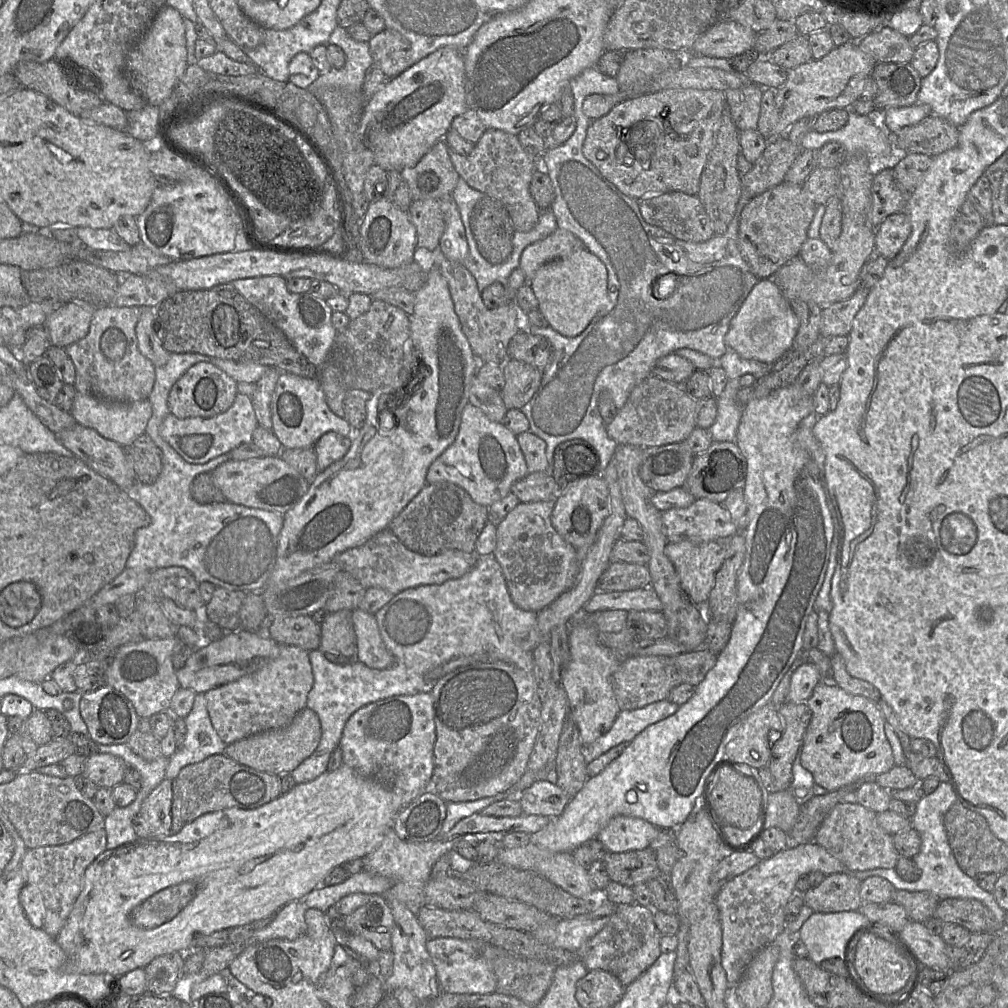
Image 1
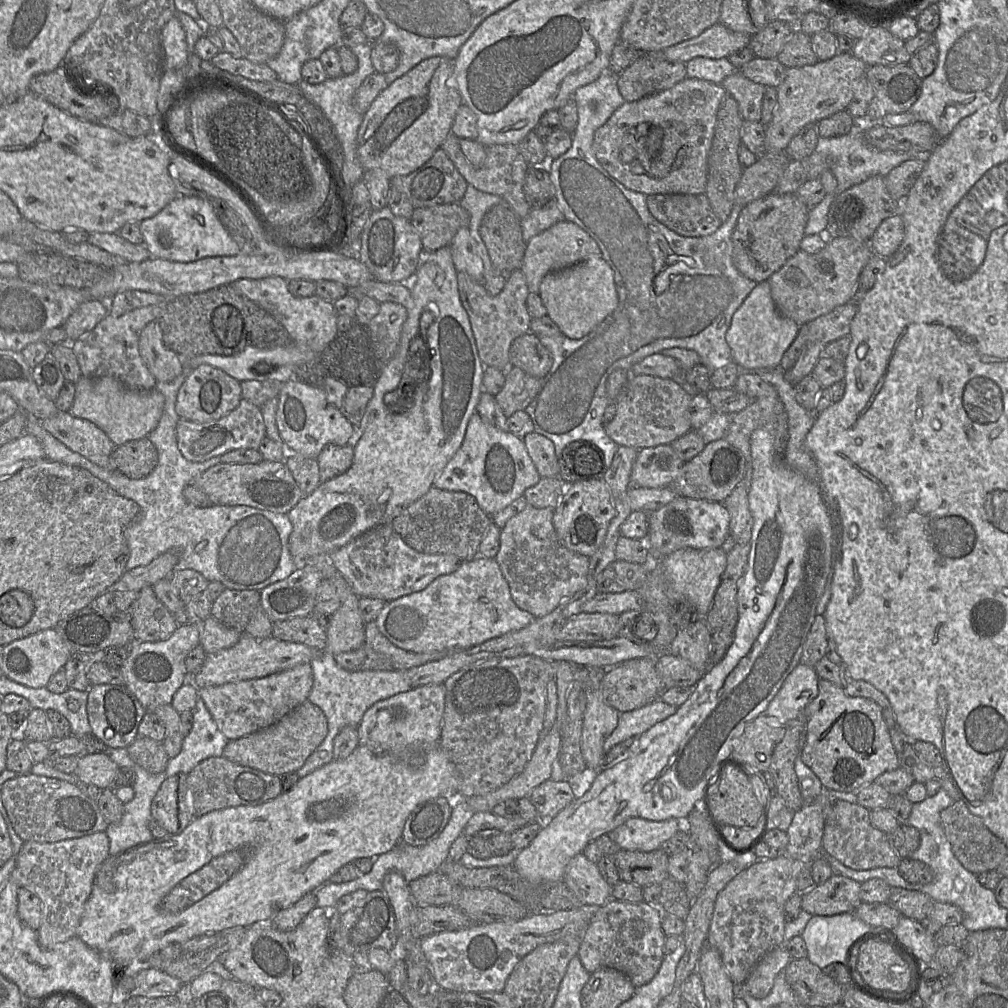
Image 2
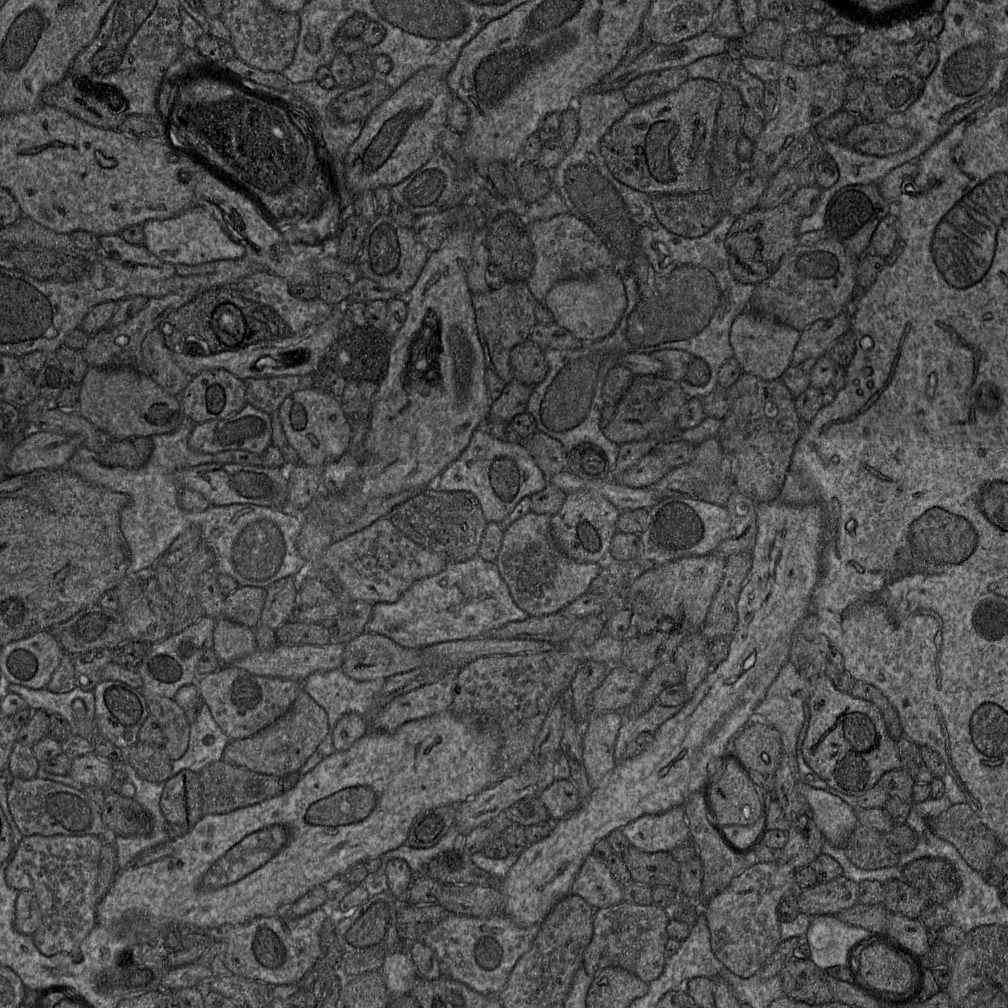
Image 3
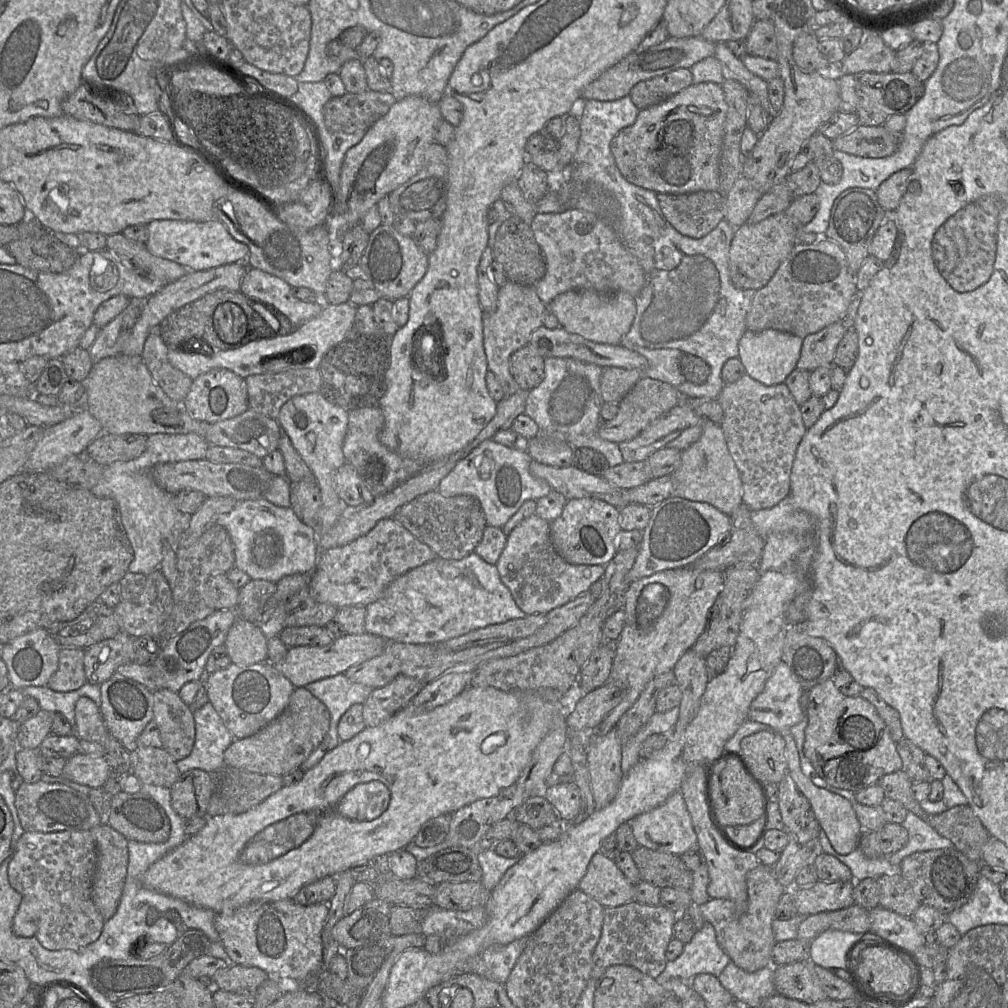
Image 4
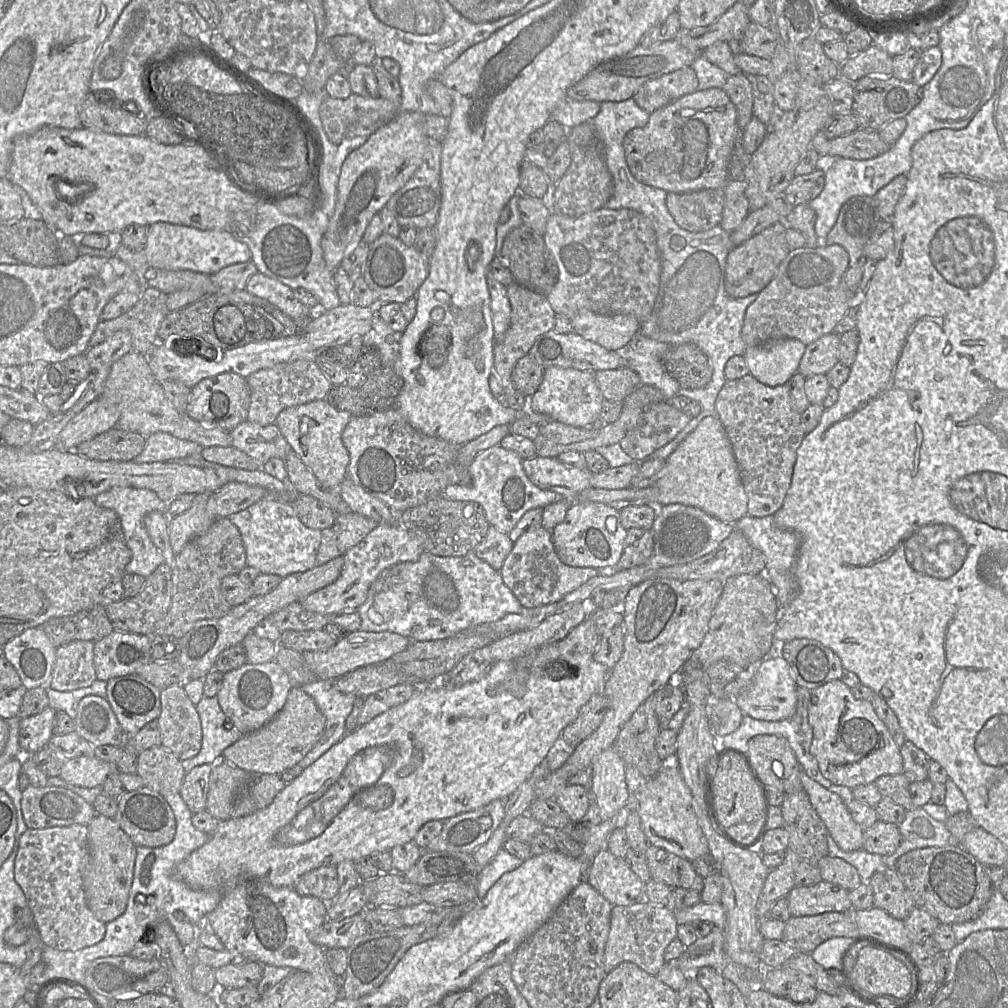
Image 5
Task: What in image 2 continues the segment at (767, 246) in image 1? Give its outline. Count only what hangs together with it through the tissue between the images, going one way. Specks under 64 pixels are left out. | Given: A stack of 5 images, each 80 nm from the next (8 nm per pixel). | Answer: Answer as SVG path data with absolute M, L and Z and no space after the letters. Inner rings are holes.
M775 191L745 205L732 234L732 260L737 270L756 283L766 281L800 250L809 210L796 193Z

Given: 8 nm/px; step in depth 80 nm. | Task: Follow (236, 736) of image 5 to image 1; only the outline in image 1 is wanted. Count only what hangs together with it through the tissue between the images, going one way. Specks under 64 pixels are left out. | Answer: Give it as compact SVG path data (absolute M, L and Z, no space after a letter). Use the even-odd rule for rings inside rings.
M196 694L193 707L185 718L186 736L183 746L169 758L166 779L174 780L180 771L210 756L223 754L226 744L213 728L204 694Z

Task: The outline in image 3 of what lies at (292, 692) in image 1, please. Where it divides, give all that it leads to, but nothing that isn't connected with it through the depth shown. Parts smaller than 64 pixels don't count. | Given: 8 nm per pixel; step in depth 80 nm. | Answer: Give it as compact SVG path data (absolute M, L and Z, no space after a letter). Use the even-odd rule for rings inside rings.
M228 665L195 682L198 696L209 707L213 719L230 740L249 738L274 723L289 710L303 690L303 682L257 676Z

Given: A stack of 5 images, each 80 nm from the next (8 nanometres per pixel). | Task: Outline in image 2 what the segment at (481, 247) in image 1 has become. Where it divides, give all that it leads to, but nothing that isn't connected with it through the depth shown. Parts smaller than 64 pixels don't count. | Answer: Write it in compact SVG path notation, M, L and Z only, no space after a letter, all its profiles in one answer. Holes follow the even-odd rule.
M506 203L490 208L479 226L493 266L501 274L520 269L527 243L523 240L521 219Z

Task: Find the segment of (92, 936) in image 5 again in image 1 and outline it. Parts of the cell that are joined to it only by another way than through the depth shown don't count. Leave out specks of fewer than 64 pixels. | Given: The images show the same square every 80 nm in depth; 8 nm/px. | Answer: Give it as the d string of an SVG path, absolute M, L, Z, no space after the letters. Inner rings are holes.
M105 829L88 833L67 844L27 849L21 864L24 884L36 885L43 897L43 927L46 934L55 938L65 925L73 904L82 891L87 867L104 851L107 837Z

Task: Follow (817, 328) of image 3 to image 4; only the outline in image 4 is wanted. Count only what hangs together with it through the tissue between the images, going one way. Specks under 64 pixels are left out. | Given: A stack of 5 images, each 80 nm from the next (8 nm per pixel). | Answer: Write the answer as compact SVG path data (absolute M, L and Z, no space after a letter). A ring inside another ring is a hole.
M838 321L806 336L796 368L812 372L819 367L831 367L836 348L847 330Z

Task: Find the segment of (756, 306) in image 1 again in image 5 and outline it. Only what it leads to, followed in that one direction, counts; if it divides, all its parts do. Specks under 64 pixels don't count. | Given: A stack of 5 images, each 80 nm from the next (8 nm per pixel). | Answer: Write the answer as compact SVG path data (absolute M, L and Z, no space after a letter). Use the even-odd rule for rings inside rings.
M776 339L747 347L743 358L749 374L769 387L786 384L798 372L806 346L796 339Z

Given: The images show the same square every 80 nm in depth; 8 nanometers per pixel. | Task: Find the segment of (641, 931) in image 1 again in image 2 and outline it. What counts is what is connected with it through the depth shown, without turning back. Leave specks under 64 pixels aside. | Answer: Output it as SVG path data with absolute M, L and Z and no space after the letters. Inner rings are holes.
M610 899L605 905L594 909L590 924L582 939L578 956L590 974L601 968L611 968L626 974L637 988L648 984L657 974L663 961L666 935L661 928L663 913L646 902L629 903Z

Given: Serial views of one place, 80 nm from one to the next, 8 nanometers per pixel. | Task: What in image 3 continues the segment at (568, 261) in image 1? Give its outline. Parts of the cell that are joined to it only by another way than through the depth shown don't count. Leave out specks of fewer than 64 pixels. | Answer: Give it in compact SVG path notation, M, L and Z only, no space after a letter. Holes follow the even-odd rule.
M600 268L591 275L558 282L545 296L544 304L559 326L581 341L595 341L617 327L627 307L627 296L618 273L613 268Z

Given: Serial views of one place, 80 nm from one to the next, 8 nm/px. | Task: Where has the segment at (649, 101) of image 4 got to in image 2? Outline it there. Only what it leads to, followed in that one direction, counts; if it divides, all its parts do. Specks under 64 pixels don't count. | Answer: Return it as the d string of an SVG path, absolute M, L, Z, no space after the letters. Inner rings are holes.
M643 54L617 76L617 85L624 100L633 102L669 89L686 77L685 63Z

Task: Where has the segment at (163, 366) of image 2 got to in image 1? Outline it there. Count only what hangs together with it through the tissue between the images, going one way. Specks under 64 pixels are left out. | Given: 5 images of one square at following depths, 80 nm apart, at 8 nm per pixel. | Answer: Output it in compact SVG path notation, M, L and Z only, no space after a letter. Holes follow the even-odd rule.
M138 306L139 318L135 327L138 349L155 367L164 365L170 352L164 349L157 333L156 308Z

